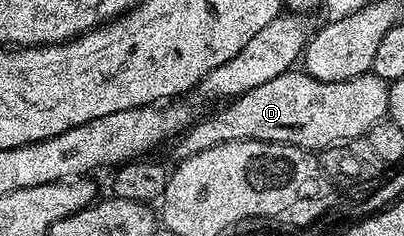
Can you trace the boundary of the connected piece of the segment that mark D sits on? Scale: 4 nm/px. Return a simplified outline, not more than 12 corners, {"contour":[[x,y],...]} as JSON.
{"contour":[[293,68],[171,143],[234,140],[321,152],[385,121],[388,83]]}

